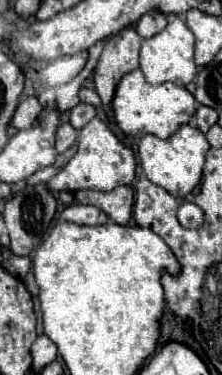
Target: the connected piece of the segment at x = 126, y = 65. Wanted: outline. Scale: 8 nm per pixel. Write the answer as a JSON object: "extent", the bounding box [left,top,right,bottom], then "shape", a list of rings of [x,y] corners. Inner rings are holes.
{"extent":[94,27,142,119],"shape":[[[128,27],[106,39],[106,47],[104,47],[104,51],[98,59],[96,71],[94,71],[96,73],[94,85],[96,85],[96,93],[100,95],[110,119],[114,119],[112,109],[110,109],[114,89],[126,73],[130,73],[138,67],[140,45],[142,45],[142,39],[140,39],[140,35],[136,35],[134,27]]]}

